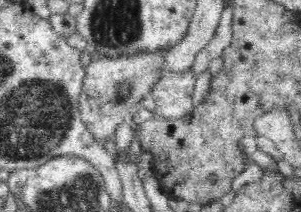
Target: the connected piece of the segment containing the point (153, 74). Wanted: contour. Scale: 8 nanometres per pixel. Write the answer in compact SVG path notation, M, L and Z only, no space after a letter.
M129 55L115 59L97 57L84 67L85 76L78 95L79 116L97 144L102 145L106 139L111 139L115 124L132 118L134 109L157 82L157 70L164 64L164 55Z

